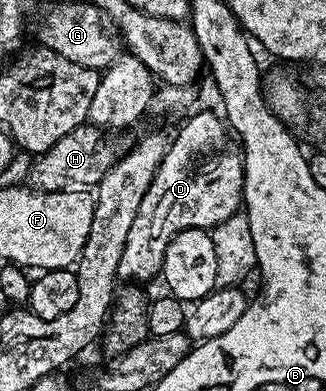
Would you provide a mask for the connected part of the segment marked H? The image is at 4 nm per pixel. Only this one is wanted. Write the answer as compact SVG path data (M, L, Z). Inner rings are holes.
M83 125L72 129L68 137L60 137L52 149L37 156L30 167L29 186L36 191L65 191L67 189L94 189L112 169L120 157L120 150L101 127Z

